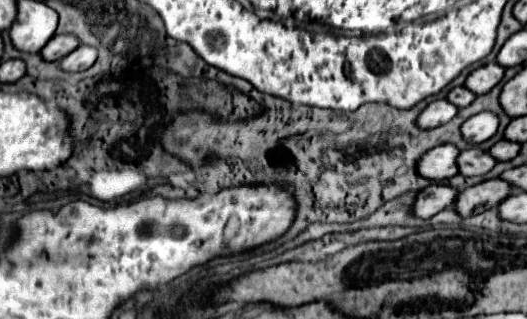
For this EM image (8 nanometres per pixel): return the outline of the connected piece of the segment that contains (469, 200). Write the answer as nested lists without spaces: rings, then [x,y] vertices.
[[[487,179],[483,183],[477,183],[473,187],[467,187],[465,191],[461,191],[461,195],[457,197],[455,209],[463,215],[475,215],[479,211],[485,211],[489,207],[499,205],[503,199],[507,199],[511,193],[511,183],[505,179]]]

